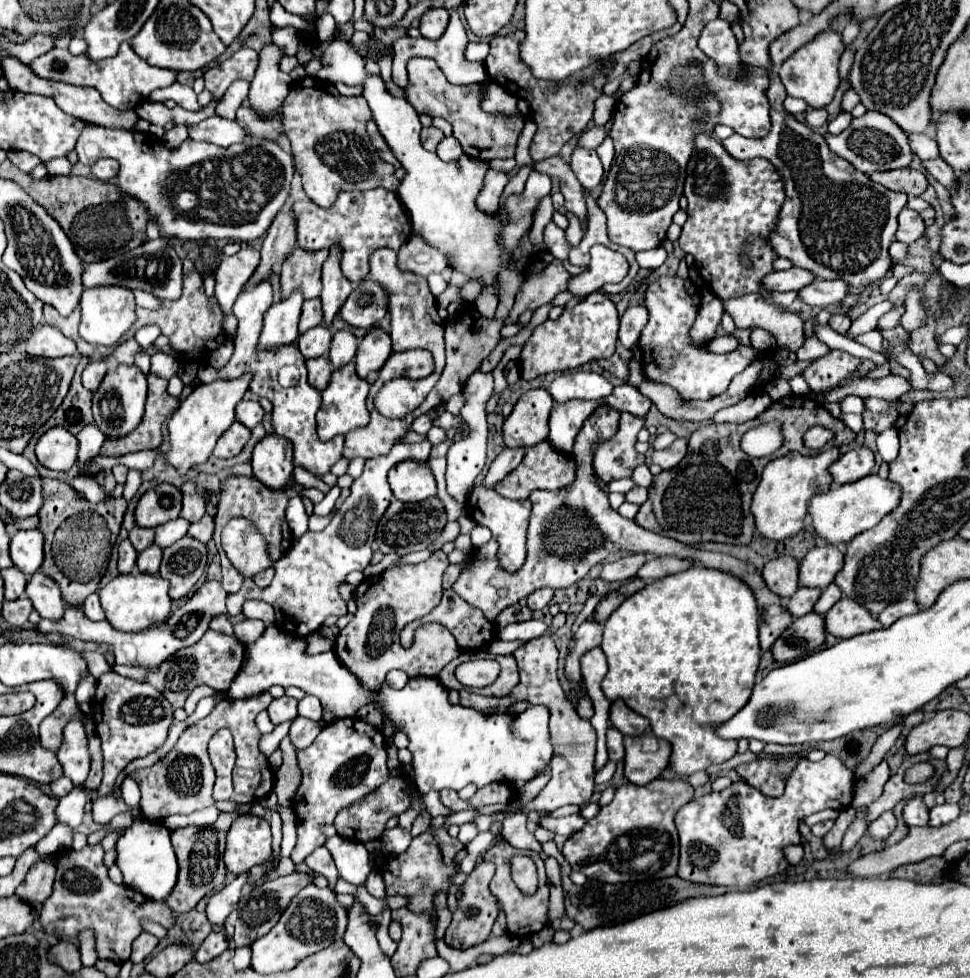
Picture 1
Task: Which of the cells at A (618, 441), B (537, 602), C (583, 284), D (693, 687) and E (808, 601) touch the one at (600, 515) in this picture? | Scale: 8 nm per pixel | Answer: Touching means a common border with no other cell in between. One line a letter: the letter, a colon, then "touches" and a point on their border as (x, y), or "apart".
A: touches (600, 440)
B: touches (539, 589)
C: apart
D: touches (748, 587)
E: touches (787, 608)

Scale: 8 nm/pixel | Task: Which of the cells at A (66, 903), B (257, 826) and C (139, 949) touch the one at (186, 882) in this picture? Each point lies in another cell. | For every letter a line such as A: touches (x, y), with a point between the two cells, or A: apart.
A: touches (170, 908)
B: touches (225, 844)
C: apart

